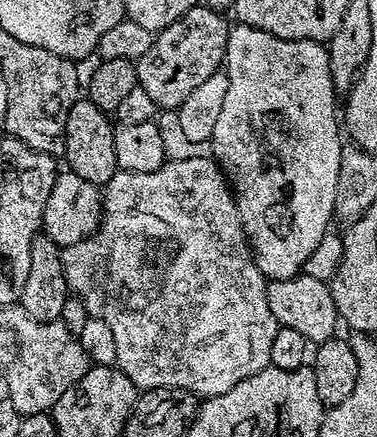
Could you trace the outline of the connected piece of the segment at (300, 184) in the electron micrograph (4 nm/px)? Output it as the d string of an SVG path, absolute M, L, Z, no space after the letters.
M235 22L232 27L232 37L226 46L226 58L224 70L230 78L230 89L226 98L226 111L220 113L220 121L216 123L214 130L214 153L213 158L217 160L226 176L235 199L238 200L238 212L242 217L242 224L246 226L246 233L250 240L254 257L258 261L258 268L267 280L290 279L293 275L303 274L306 262L318 251L318 246L325 237L325 231L329 229L330 222L336 218L335 212L339 210L340 188L342 186L342 175L339 171L340 144L338 136L343 135L344 127L340 122L340 105L338 109L339 96L332 86L332 69L330 68L330 52L327 44L316 39L281 39L272 33L255 31L247 23Z

